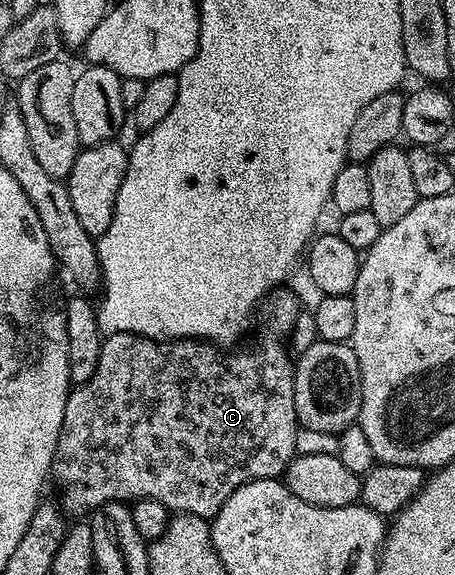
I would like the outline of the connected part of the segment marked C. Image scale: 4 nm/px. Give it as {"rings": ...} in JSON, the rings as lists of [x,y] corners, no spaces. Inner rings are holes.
{"rings":[[[282,285],[274,287],[261,300],[259,304],[260,318],[262,315],[263,318],[269,320],[266,321],[265,328],[258,333],[257,340],[250,347],[222,349],[200,339],[167,339],[162,341],[122,331],[104,336],[101,341],[99,365],[95,365],[95,373],[86,383],[76,384],[67,397],[63,425],[59,429],[57,452],[53,455],[51,468],[52,482],[57,482],[61,487],[60,506],[66,512],[72,513],[74,511],[77,517],[81,517],[86,513],[96,511],[105,503],[150,499],[151,501],[159,501],[163,506],[168,507],[170,512],[194,515],[211,521],[219,513],[223,501],[227,501],[227,497],[231,497],[231,493],[235,493],[235,489],[239,489],[256,479],[275,479],[284,476],[285,468],[297,454],[297,432],[299,430],[297,414],[295,413],[295,389],[293,388],[295,363],[291,355],[289,359],[290,348],[287,346],[287,340],[292,336],[297,318],[302,314],[303,307],[297,300],[296,293],[289,288],[289,285]]]}

